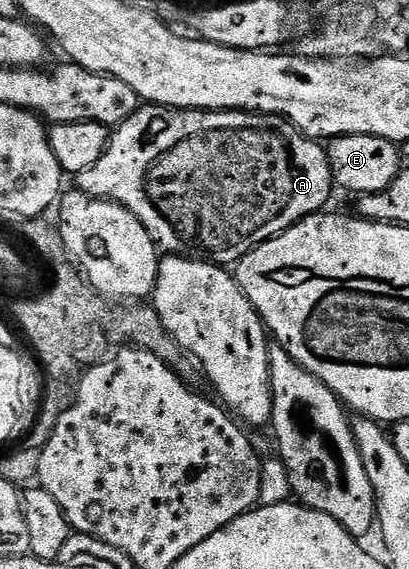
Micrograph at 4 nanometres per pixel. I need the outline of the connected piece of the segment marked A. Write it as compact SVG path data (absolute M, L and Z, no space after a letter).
M143 105L133 113L124 123L114 128L107 144L107 152L93 165L93 169L85 169L77 177L78 190L84 191L94 199L110 199L113 203L120 203L149 233L160 252L169 255L182 255L184 259L201 259L204 263L220 265L235 265L245 258L254 247L259 247L269 241L274 235L288 231L295 223L300 223L310 215L322 212L327 198L333 192L331 166L327 160L327 148L322 142L304 135L298 127L283 118L282 115L264 115L254 111L189 111L178 107L160 107L158 105Z

